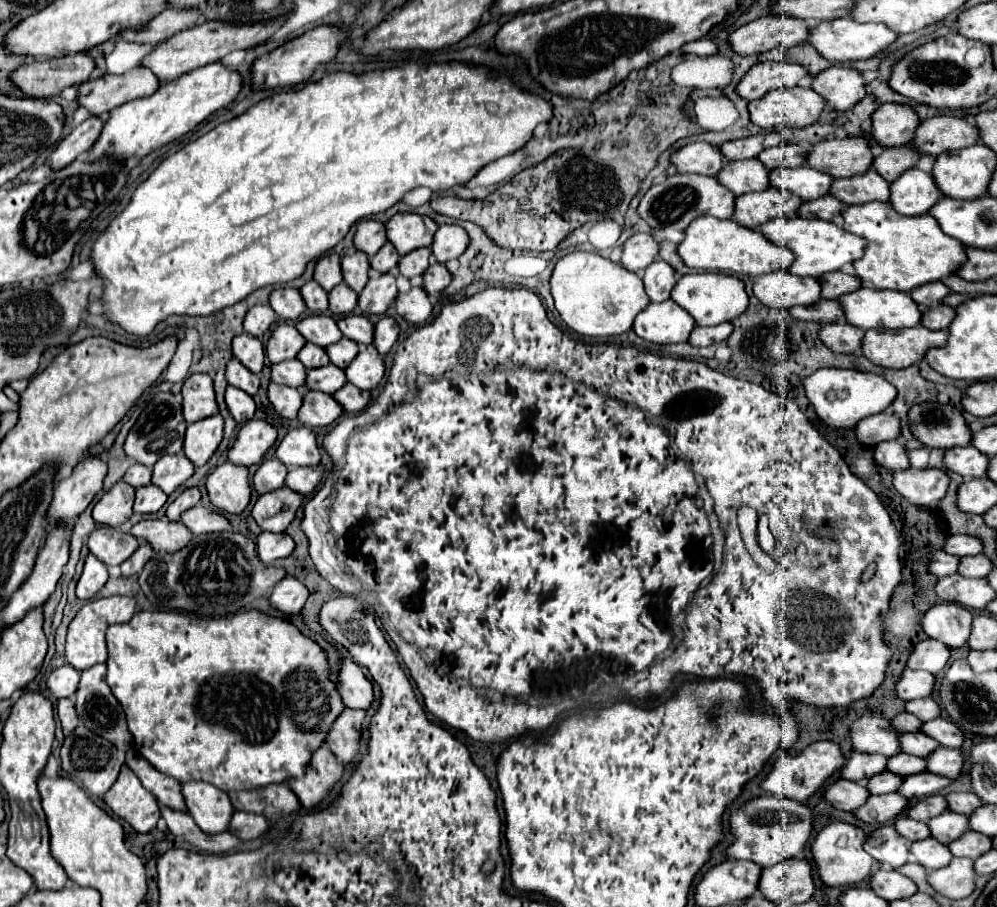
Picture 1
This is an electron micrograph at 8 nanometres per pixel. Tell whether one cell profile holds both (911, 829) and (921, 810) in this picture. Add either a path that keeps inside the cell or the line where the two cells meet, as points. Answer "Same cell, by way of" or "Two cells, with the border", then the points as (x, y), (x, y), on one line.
Two cells, with the border (905, 814), (909, 818), (912, 818), (913, 820), (918, 820), (927, 823)

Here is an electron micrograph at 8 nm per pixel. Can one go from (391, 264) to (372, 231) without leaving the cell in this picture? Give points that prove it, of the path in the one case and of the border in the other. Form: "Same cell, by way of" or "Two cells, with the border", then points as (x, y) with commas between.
Two cells, with the border (369, 257), (377, 254), (377, 252), (388, 241)

